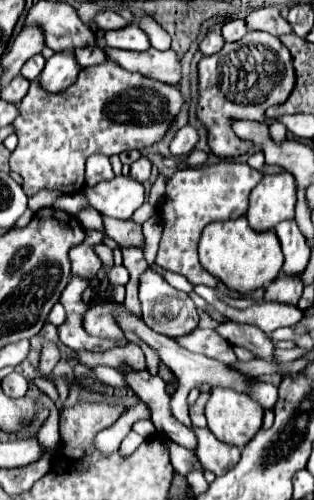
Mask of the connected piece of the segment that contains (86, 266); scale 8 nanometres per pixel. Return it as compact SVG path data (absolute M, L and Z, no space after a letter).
M89 230L87 238L83 240L83 244L71 248L69 252L69 260L71 260L71 274L79 276L79 278L95 278L99 268L101 268L101 260L97 258L97 254L93 252L93 246L99 244L103 240L103 232L95 232Z

